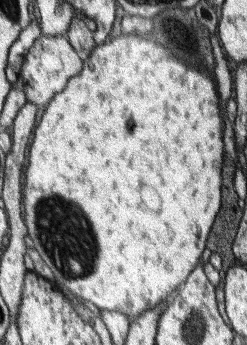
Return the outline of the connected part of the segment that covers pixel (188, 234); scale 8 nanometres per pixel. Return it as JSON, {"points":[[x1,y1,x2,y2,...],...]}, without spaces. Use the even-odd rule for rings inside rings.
{"points":[[119,35,115,39,107,39,103,45,95,47,87,59,83,61,83,69,79,75,67,81,67,87,55,93,55,97,43,107,43,115,35,123,33,139,29,143,29,161,23,167,21,175,21,213,23,223,27,227,27,239,31,239,31,247,39,253,41,261,53,273,57,285,61,285,69,295,85,301,89,307,99,311,119,311,127,317,139,317,141,313,153,311,163,301,167,301,191,275,199,253,203,251,205,237,219,209,219,181,221,181,221,119,217,107,217,95,213,81,205,71,197,67,187,67,165,47,153,43,151,39,135,37,135,35]]}

